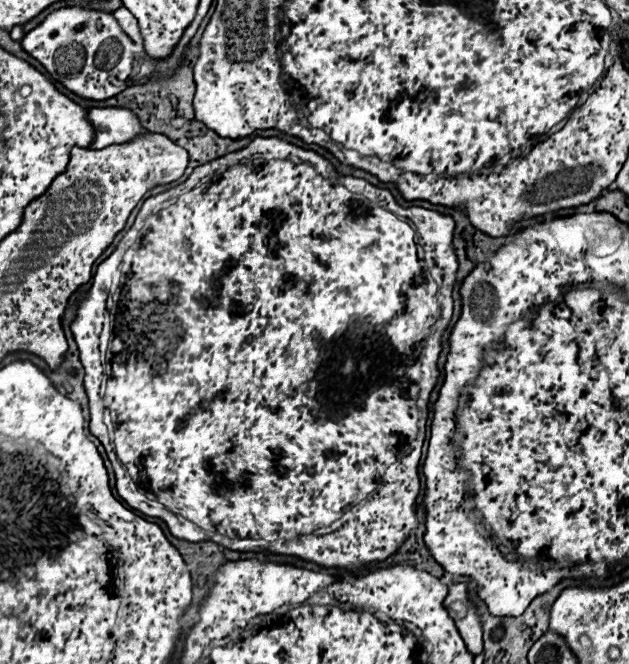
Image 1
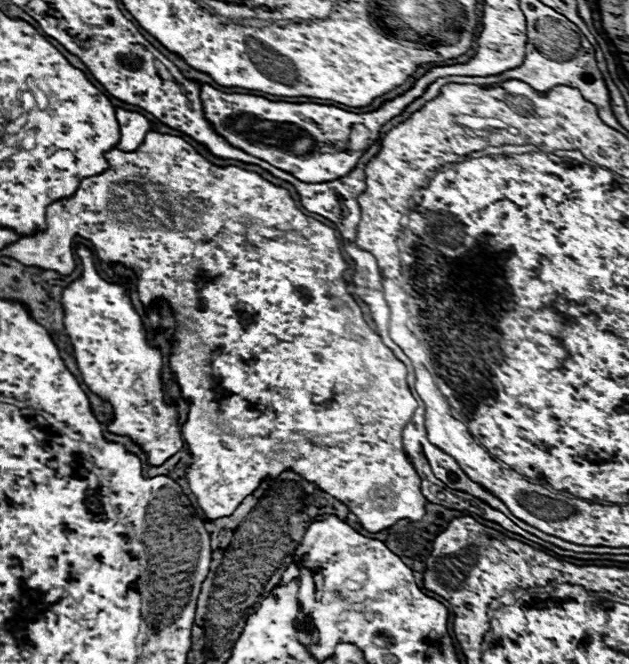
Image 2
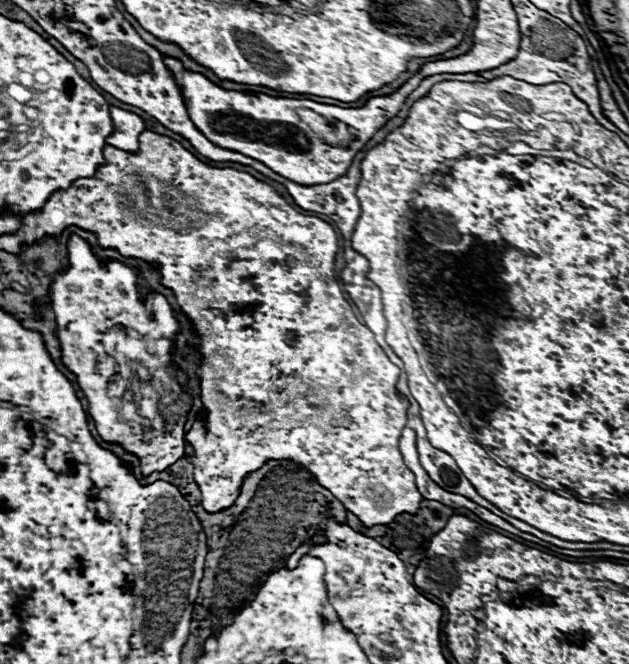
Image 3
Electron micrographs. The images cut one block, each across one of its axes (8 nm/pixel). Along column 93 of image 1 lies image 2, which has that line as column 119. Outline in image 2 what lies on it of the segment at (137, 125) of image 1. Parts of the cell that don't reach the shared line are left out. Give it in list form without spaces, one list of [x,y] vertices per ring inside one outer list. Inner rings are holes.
[[[122,108],[116,110],[116,118],[118,118],[118,124],[120,124],[120,134],[122,134],[116,148],[124,150],[124,152],[136,150],[144,142],[146,132],[150,130],[148,118],[138,114],[138,112],[128,112],[128,110],[122,110]]]

